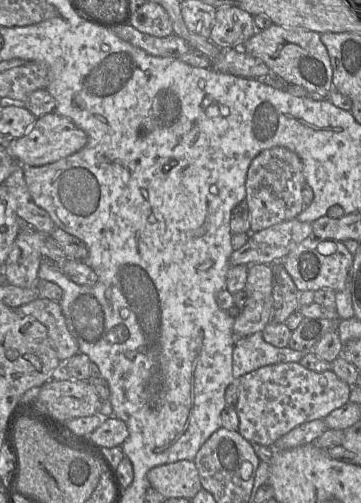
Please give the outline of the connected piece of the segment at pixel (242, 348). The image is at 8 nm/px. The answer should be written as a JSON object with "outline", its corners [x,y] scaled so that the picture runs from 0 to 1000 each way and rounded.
{"outline":[[[709,660],[657,680],[645,694],[645,750],[651,759],[673,746],[773,722],[831,720],[870,690],[820,698],[801,690],[770,692],[740,682],[726,660]]]}

